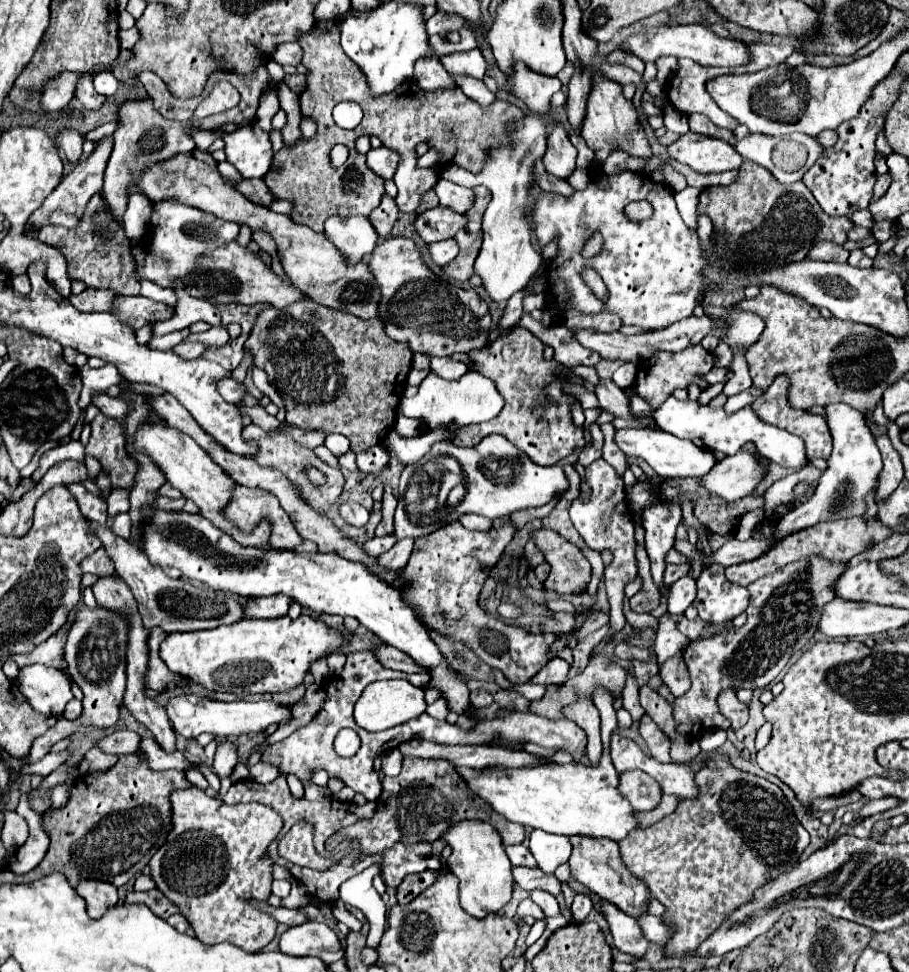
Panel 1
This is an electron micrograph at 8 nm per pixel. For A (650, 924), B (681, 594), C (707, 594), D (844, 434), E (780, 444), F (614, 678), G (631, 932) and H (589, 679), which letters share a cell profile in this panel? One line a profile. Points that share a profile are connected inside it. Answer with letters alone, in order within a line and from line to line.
A
B
C
D
E
F H
G

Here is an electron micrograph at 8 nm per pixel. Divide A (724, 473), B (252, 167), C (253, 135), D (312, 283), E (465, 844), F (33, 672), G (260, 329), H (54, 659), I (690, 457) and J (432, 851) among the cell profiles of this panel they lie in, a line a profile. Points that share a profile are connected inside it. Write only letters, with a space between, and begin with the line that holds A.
A
B C
D
E
F
G
H
I
J

